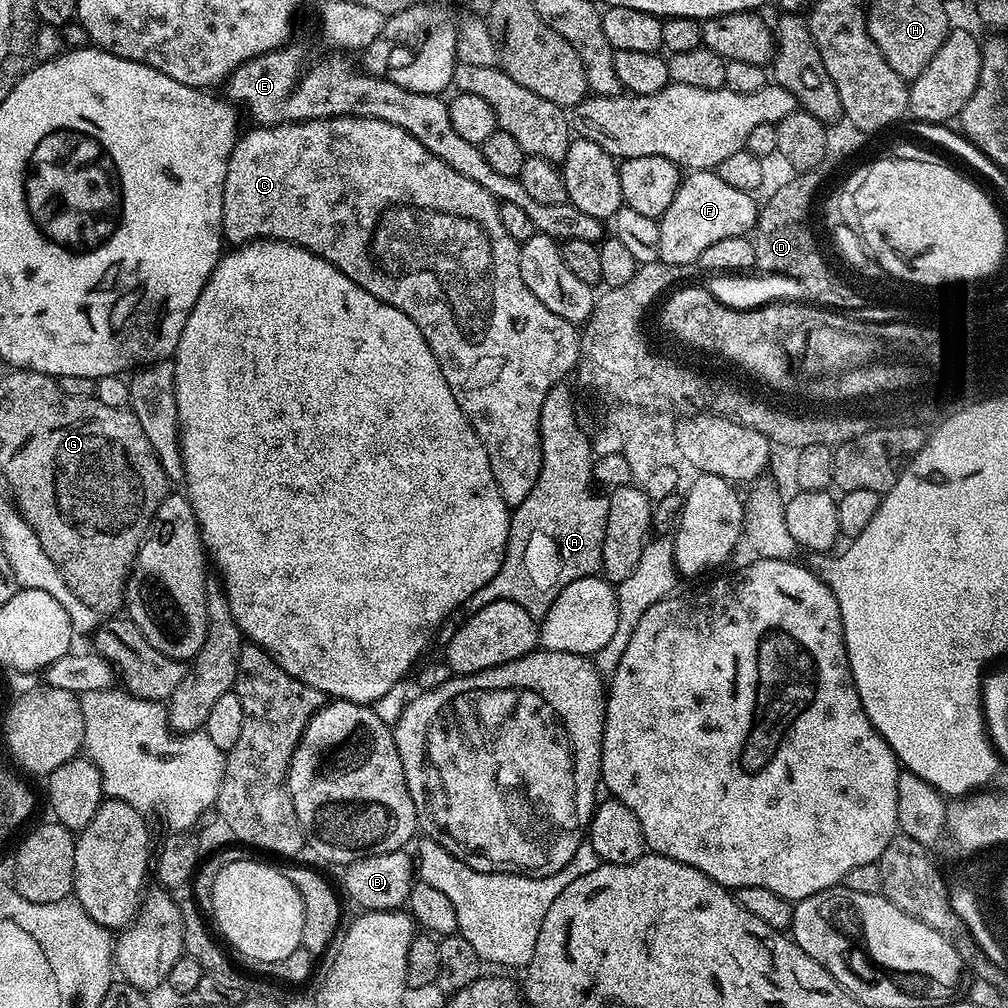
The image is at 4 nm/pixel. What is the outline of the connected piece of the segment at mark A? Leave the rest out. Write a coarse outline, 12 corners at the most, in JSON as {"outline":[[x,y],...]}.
{"outline":[[567,383],[542,402],[542,470],[470,598],[541,618],[601,571],[607,495]]}

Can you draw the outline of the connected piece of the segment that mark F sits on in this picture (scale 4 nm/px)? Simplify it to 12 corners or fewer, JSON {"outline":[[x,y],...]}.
{"outline":[[692,170],[659,217],[659,259],[692,266],[751,233],[758,204]]}

